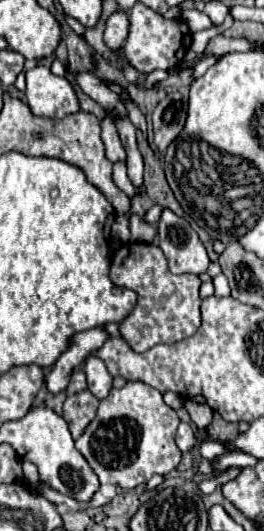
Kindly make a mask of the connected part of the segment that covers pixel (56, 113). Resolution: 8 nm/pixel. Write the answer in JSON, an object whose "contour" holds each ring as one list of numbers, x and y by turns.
{"contour":[[39,64,25,72,27,104,35,116,63,118,79,110,77,96,65,78,55,76,47,66]]}

